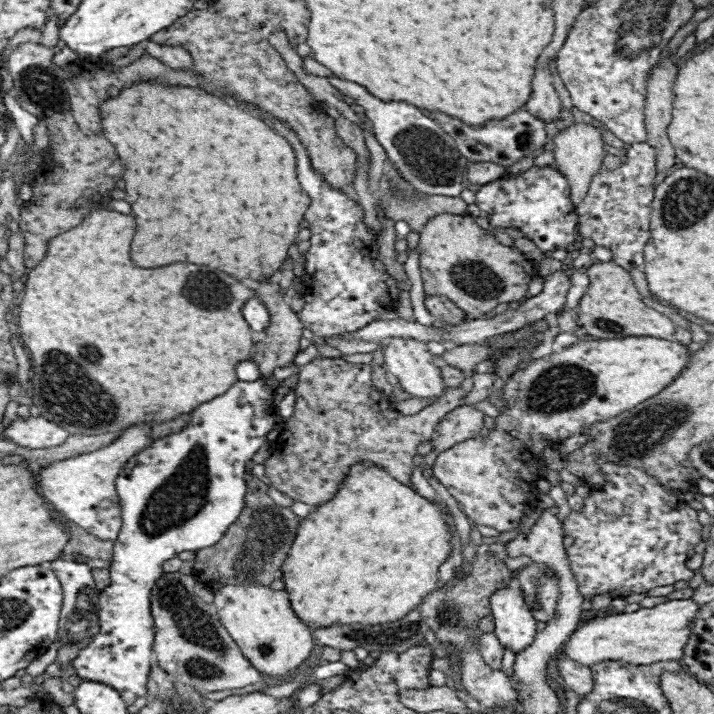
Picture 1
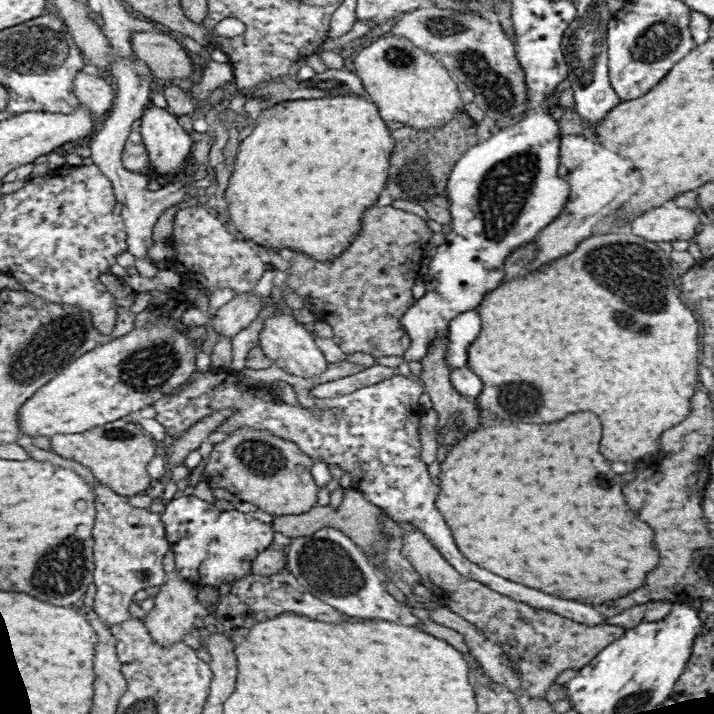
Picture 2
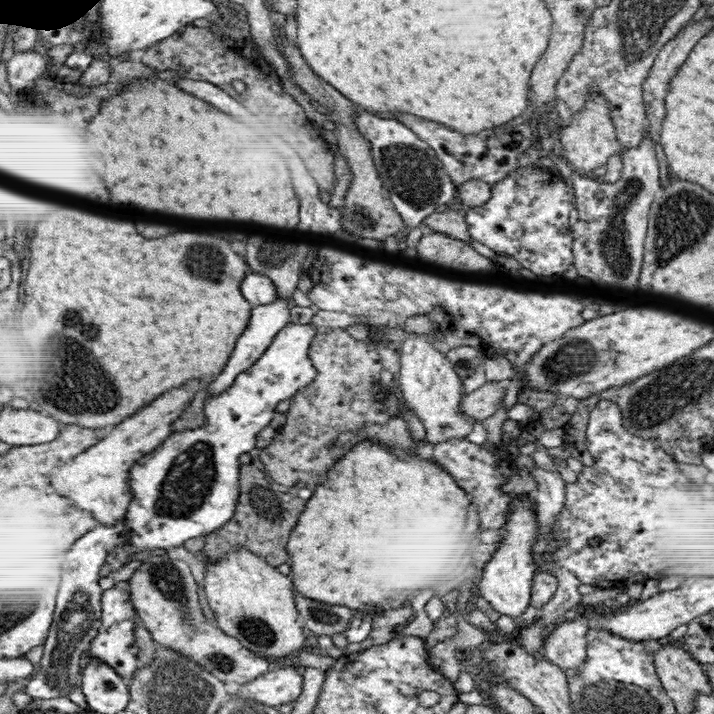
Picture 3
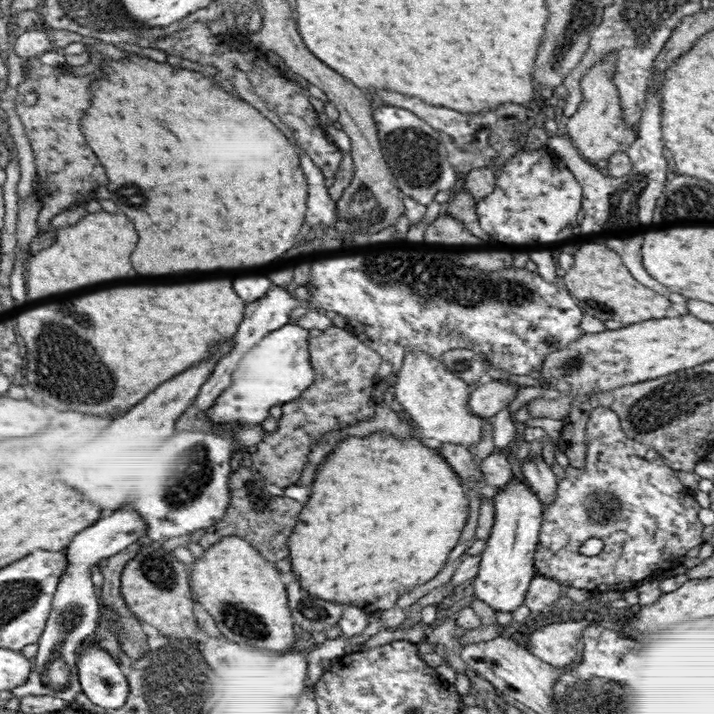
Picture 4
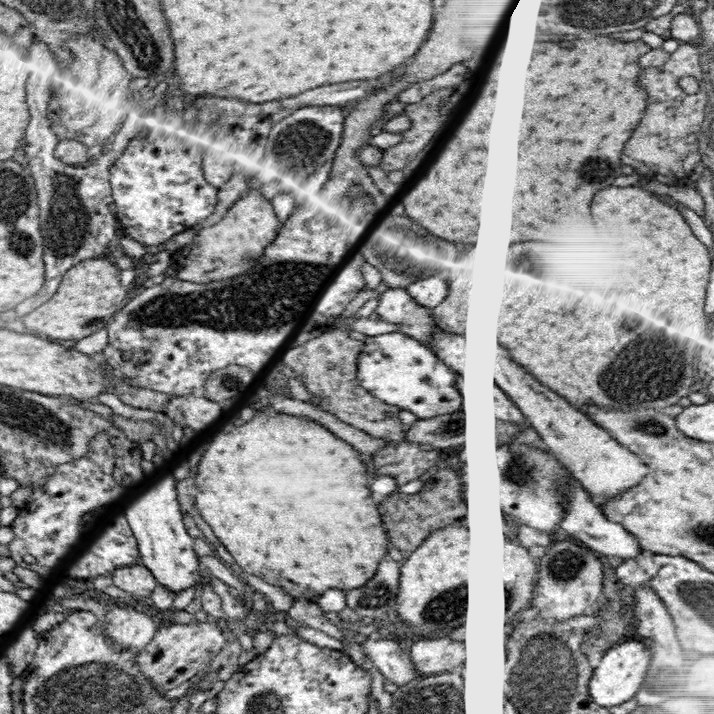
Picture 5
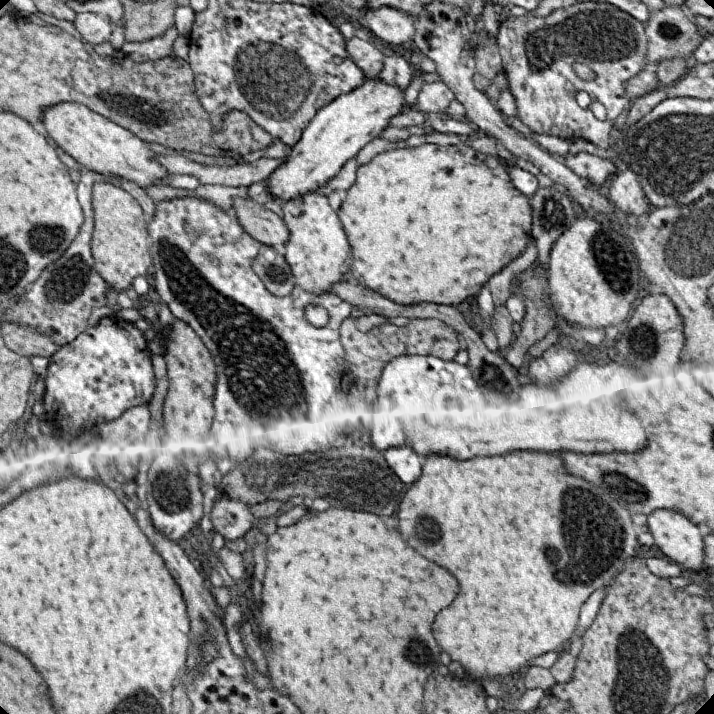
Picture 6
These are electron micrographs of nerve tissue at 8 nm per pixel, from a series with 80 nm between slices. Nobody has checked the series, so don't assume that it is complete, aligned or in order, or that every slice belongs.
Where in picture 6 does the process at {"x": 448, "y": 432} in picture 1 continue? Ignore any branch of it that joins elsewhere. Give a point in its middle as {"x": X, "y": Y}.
{"x": 265, "y": 226}

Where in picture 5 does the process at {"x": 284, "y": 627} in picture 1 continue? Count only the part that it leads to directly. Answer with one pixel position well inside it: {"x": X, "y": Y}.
{"x": 448, "y": 581}

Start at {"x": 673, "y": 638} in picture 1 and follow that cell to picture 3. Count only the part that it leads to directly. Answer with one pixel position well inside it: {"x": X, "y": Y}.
{"x": 654, "y": 618}

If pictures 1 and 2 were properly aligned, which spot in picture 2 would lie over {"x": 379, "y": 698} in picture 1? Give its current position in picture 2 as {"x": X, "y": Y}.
{"x": 274, "y": 25}

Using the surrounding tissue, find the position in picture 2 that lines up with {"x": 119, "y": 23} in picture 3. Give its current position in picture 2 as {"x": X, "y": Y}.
{"x": 651, "y": 660}

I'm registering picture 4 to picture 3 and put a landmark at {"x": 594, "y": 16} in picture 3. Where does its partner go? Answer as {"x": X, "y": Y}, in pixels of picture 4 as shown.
{"x": 597, "y": 13}

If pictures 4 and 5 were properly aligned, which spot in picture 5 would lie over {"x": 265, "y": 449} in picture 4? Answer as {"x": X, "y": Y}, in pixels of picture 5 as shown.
{"x": 415, "y": 447}

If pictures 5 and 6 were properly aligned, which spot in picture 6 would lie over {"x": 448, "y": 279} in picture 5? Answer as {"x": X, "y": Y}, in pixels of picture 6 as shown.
{"x": 414, "y": 484}

